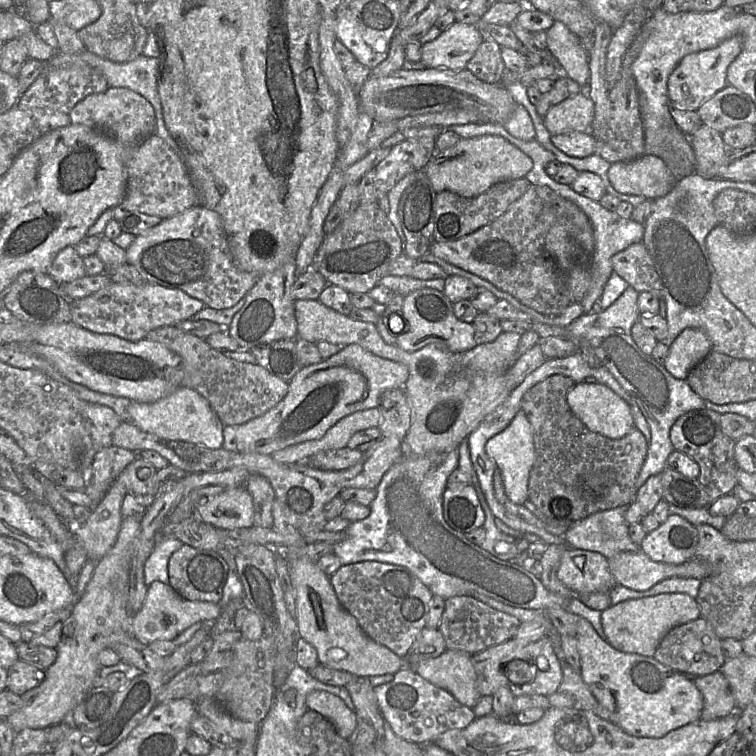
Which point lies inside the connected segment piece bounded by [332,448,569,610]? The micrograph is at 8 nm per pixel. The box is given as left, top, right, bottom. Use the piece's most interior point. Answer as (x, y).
(406, 526)

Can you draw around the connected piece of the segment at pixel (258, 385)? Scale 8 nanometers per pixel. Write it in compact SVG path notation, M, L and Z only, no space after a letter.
M176 326L154 329L146 339L163 344L181 358L184 367L182 386L202 395L224 426L241 425L264 415L288 393L289 383L262 366L230 359L213 349L205 339L185 333Z

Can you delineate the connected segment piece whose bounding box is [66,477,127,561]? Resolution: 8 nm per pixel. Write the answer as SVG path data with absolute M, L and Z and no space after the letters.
M117 477L83 523L79 525L76 519L66 521L83 542L90 560L99 560L114 546L123 520L121 505L126 494L125 485Z

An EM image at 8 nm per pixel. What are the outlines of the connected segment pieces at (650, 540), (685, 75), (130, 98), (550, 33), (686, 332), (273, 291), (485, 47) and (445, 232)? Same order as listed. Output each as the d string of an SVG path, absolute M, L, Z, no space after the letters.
M669 514L657 529L647 533L639 550L652 561L667 564L683 564L695 557L698 531L686 519Z
M737 34L723 41L715 48L683 57L669 75L667 81L667 94L671 106L686 111L697 111L705 101L726 87L728 85L728 67L740 54L742 47L743 37Z
M108 88L79 101L69 113L71 124L88 126L126 146L132 146L155 134L153 106L140 94L127 88Z
M555 21L546 31L546 34L547 50L554 57L558 66L565 71L566 77L572 79L581 87L586 87L590 78L589 54L582 41L560 21Z
M684 329L669 346L664 368L675 378L686 380L689 372L711 351L713 344L699 329Z
M291 257L288 262L275 271L257 278L255 285L244 297L243 307L224 330L238 343L241 351L250 352L257 345L298 338L295 300L292 293L296 277L296 258Z
M483 41L465 69L486 83L500 83L506 71L501 57L502 47L495 41Z
M524 177L499 182L487 191L472 198L464 198L450 191L438 193L434 206L433 241L456 241L489 224L502 215L514 201L521 197L530 185L531 183Z

